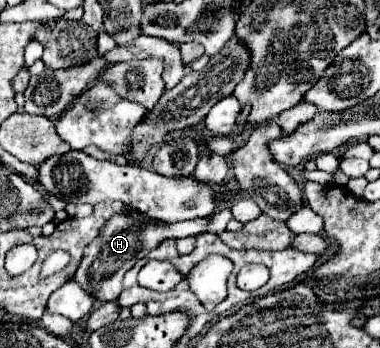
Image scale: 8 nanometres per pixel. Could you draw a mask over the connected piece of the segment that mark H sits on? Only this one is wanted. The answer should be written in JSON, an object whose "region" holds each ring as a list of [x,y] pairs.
{"region":[[[119,211],[103,225],[99,237],[95,241],[91,241],[91,245],[85,249],[83,261],[81,261],[81,265],[75,273],[75,281],[79,285],[85,285],[85,289],[91,289],[95,293],[97,301],[115,301],[121,293],[123,275],[139,259],[143,259],[151,249],[155,249],[165,239],[179,239],[179,237],[197,235],[207,225],[209,225],[207,217],[203,221],[177,221],[177,223],[157,221],[155,225],[151,225],[151,223],[133,223],[133,219],[127,211]]]}

